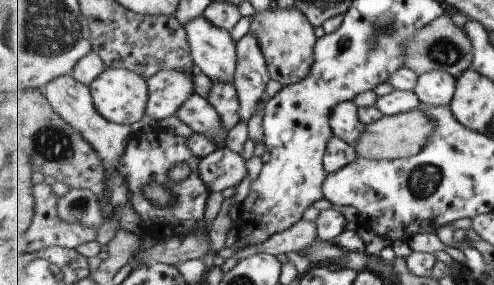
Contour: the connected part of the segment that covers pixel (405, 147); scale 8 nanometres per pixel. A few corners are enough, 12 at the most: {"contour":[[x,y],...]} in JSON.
{"contour":[[421,106],[366,125],[360,160],[416,156],[438,129]]}

